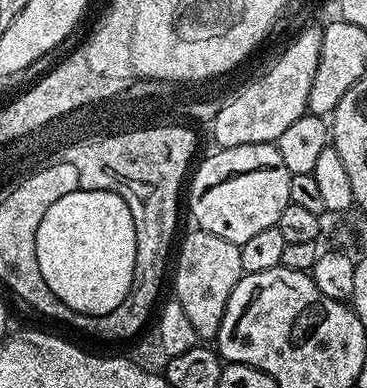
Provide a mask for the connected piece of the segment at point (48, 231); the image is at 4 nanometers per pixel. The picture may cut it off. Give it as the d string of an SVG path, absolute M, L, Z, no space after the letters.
M80 187L57 199L57 203L45 211L45 219L41 219L41 227L35 232L35 242L37 263L41 266L41 275L45 275L45 283L49 283L49 291L73 311L94 317L105 315L113 311L113 307L121 307L135 283L135 256L141 251L137 247L133 215L129 215L129 207L115 193Z

